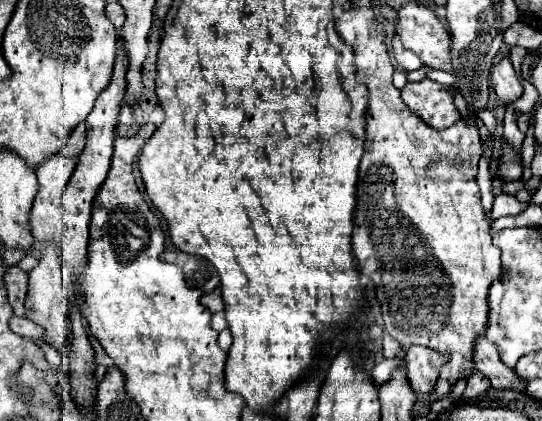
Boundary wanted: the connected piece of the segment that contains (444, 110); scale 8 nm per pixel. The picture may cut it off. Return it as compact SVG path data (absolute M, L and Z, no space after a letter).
M428 78L414 84L408 82L402 88L402 100L434 130L446 130L460 118L446 86Z

